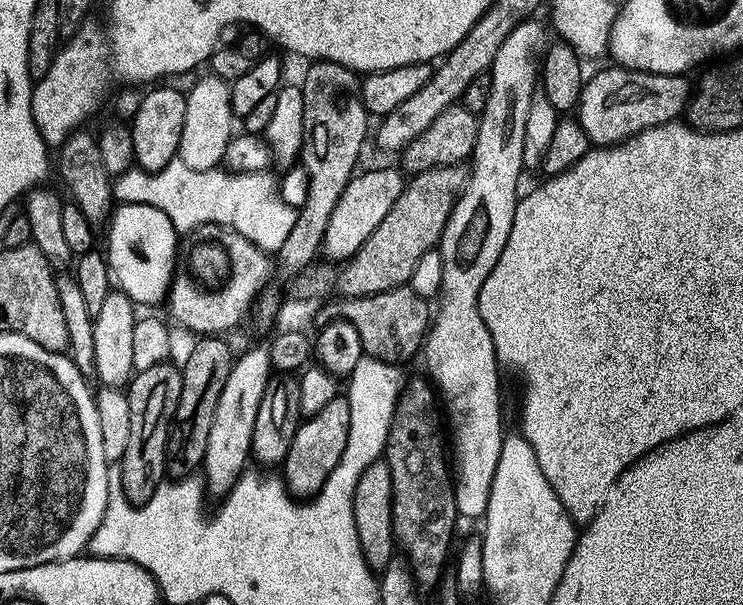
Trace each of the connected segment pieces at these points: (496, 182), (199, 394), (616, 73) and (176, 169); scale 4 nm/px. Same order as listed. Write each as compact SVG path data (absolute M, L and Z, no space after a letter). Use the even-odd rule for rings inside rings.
M529 18L520 24L511 32L506 38L506 42L502 42L502 46L498 50L498 54L494 58L490 75L492 77L492 88L488 92L488 111L486 119L488 119L488 141L477 142L473 146L470 155L470 171L468 172L468 183L465 184L463 192L460 197L456 199L454 210L450 214L450 218L444 227L444 233L440 235L440 242L438 251L442 262L442 286L440 287L440 294L438 303L440 309L435 309L434 319L431 321L430 327L427 330L426 339L422 345L422 357L428 363L427 375L430 377L431 383L434 385L437 393L442 397L442 408L446 413L446 428L450 433L450 456L454 461L454 487L456 490L456 510L461 517L476 516L476 518L483 517L488 499L490 498L490 486L494 482L494 470L498 470L498 454L502 454L502 442L506 435L506 427L500 421L500 372L502 373L501 365L496 358L496 351L494 350L494 342L490 338L490 330L486 330L486 322L482 322L482 314L480 313L480 291L486 282L486 278L490 278L490 270L494 270L494 266L498 262L498 258L502 258L502 250L506 246L506 242L510 238L510 230L514 226L514 214L516 213L516 206L518 203L518 195L516 191L520 188L520 175L526 172L523 164L523 140L526 134L526 116L529 113L530 102L532 96L538 90L538 77L541 75L541 61L544 59L545 51L549 47L550 38L544 33L544 28L540 24L535 24L535 19Z
M208 334L192 348L192 353L182 363L182 394L178 398L176 418L172 431L168 434L167 475L172 478L188 478L204 463L206 446L210 438L210 426L214 426L214 410L218 410L218 397L222 386L230 375L234 351L227 339L216 334Z
M617 64L610 66L583 83L576 107L576 119L593 145L620 144L655 125L671 123L685 113L692 93L692 85L685 75L638 71Z
M177 158L157 172L131 167L113 179L112 195L120 204L158 206L158 210L170 218L177 233L191 234L204 224L221 224L242 234L242 238L252 242L256 248L276 254L294 227L297 209L279 199L271 200L274 188L264 179L258 172L235 173L220 166L210 170L190 170L190 166Z

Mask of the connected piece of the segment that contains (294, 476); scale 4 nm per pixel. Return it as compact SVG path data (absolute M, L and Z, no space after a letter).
M344 394L331 398L318 414L301 419L298 430L294 434L294 442L290 442L290 450L282 465L282 479L290 496L311 498L318 495L326 478L334 474L334 466L342 462L342 454L350 438L351 421L350 402Z

